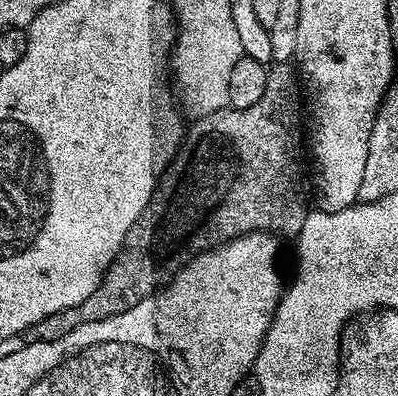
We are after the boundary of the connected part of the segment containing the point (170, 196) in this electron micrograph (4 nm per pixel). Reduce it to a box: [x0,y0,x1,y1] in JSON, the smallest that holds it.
[23,64,309,343]

